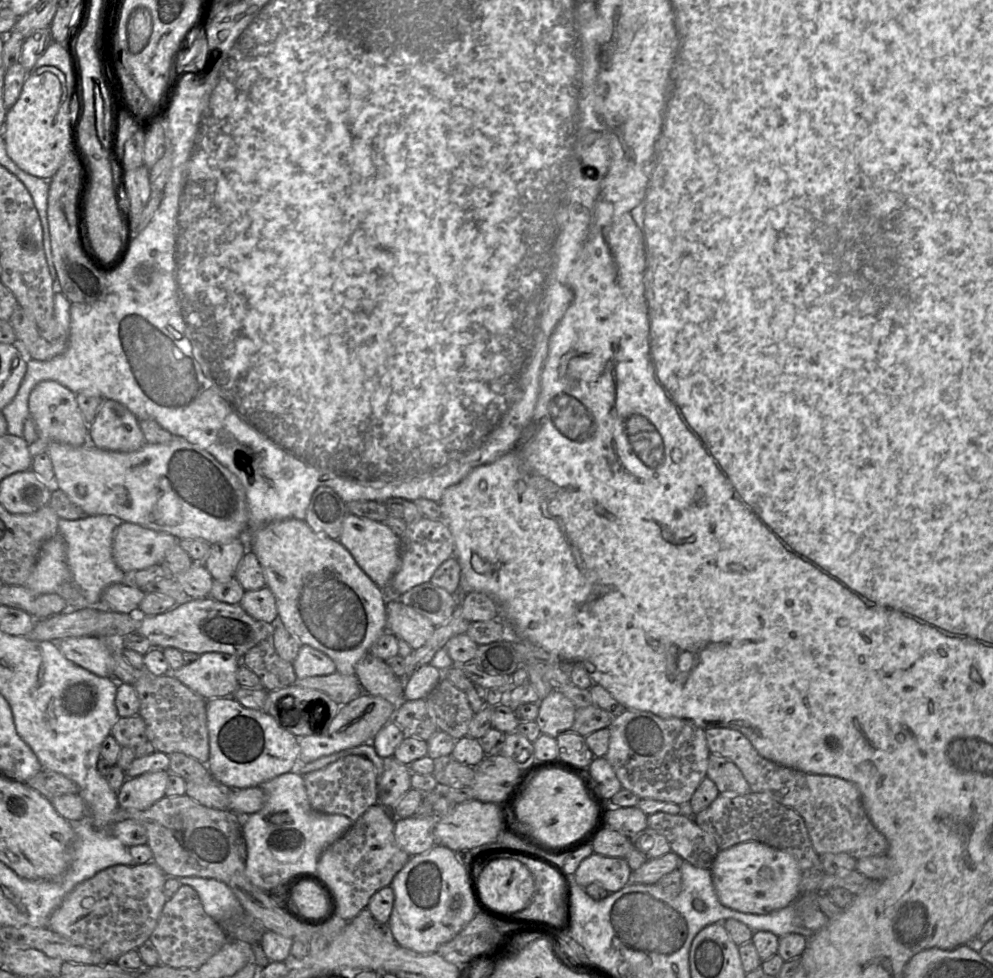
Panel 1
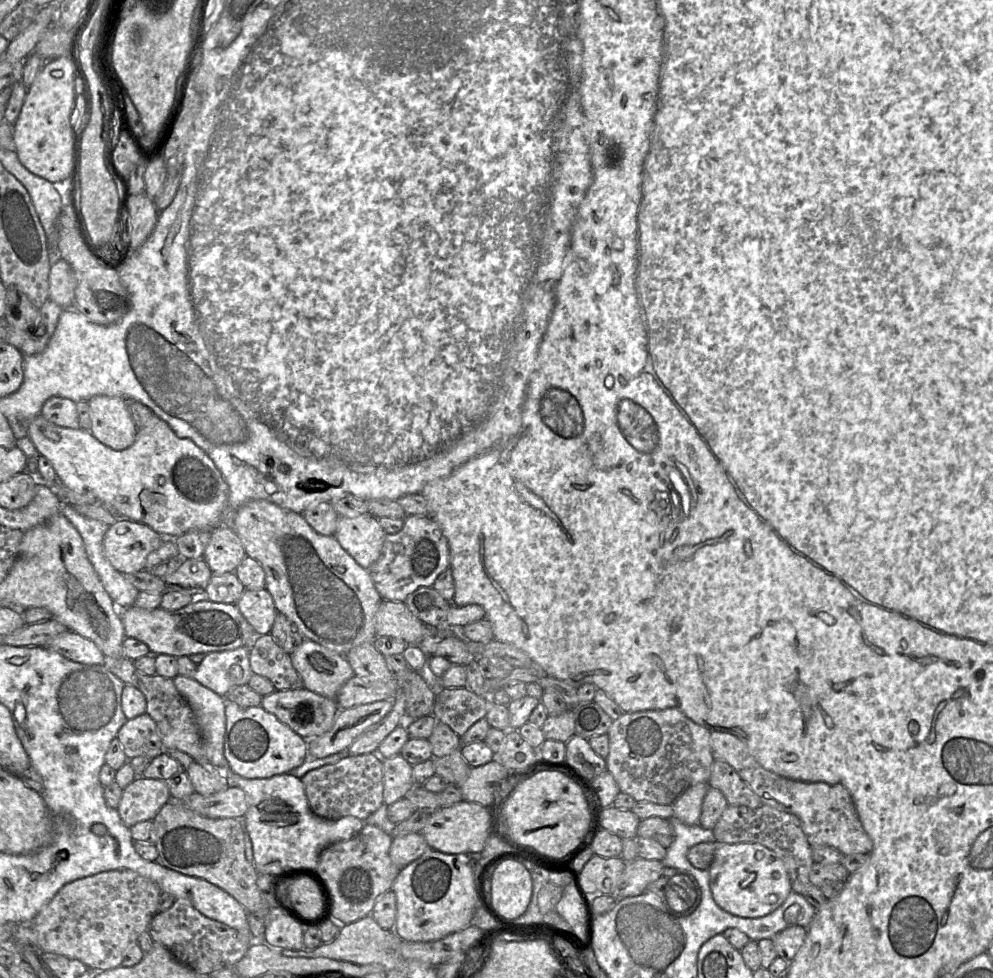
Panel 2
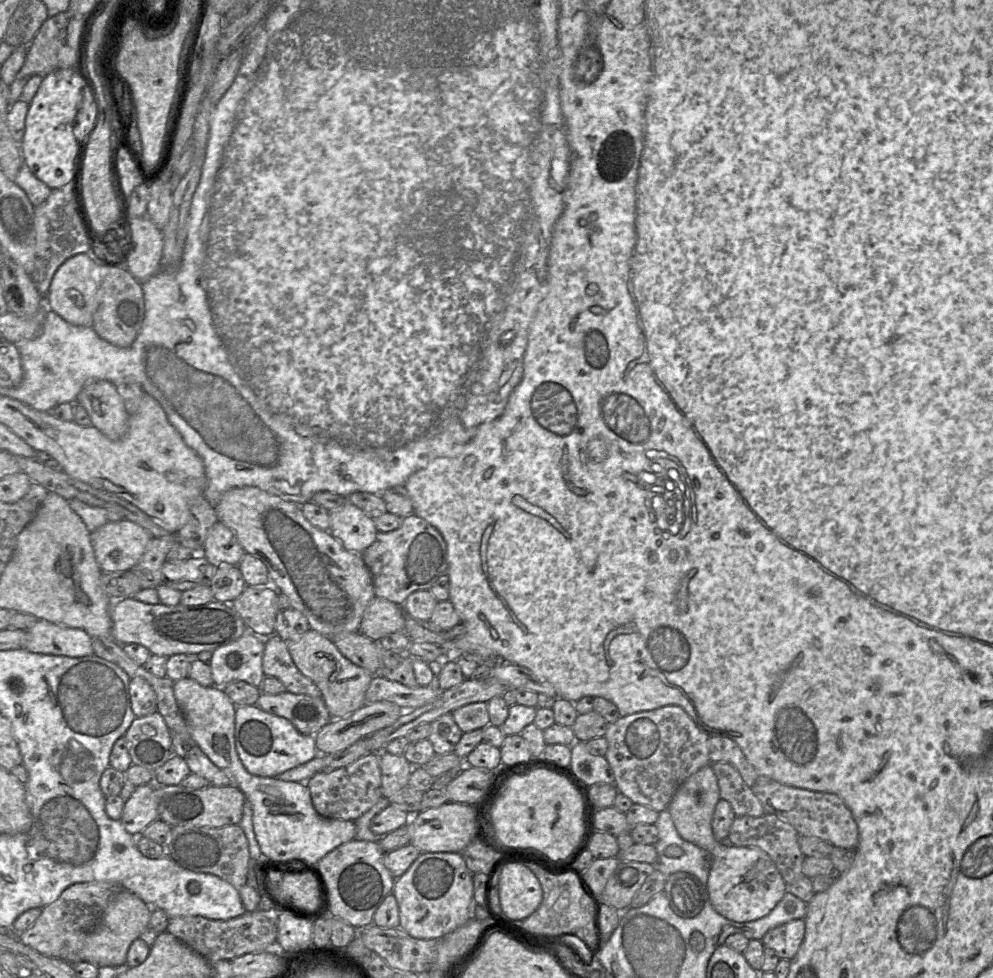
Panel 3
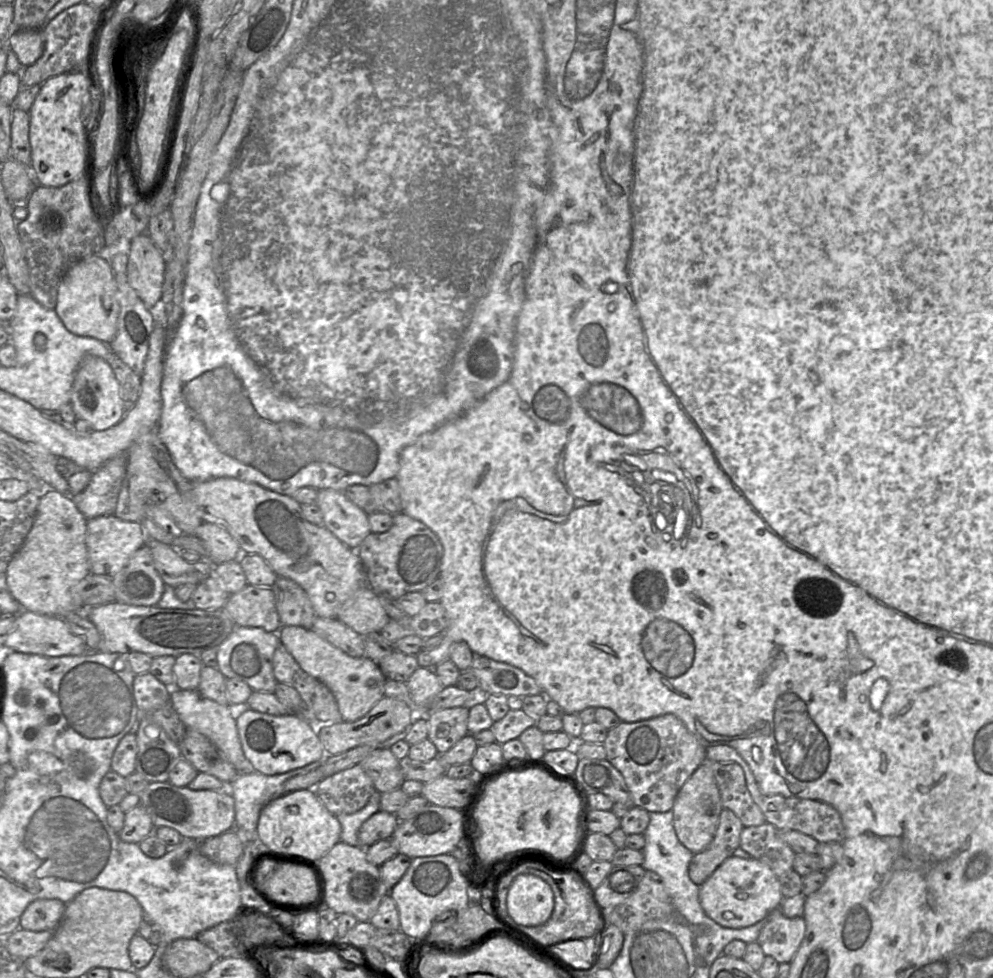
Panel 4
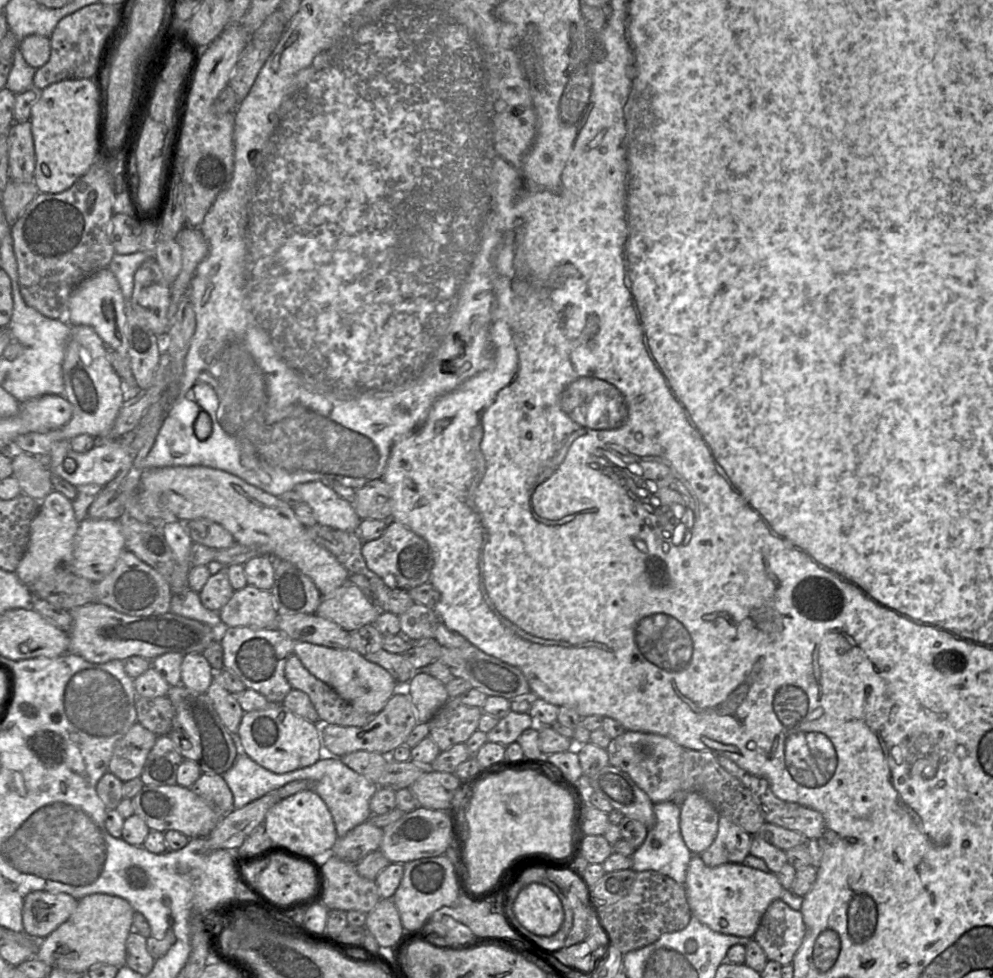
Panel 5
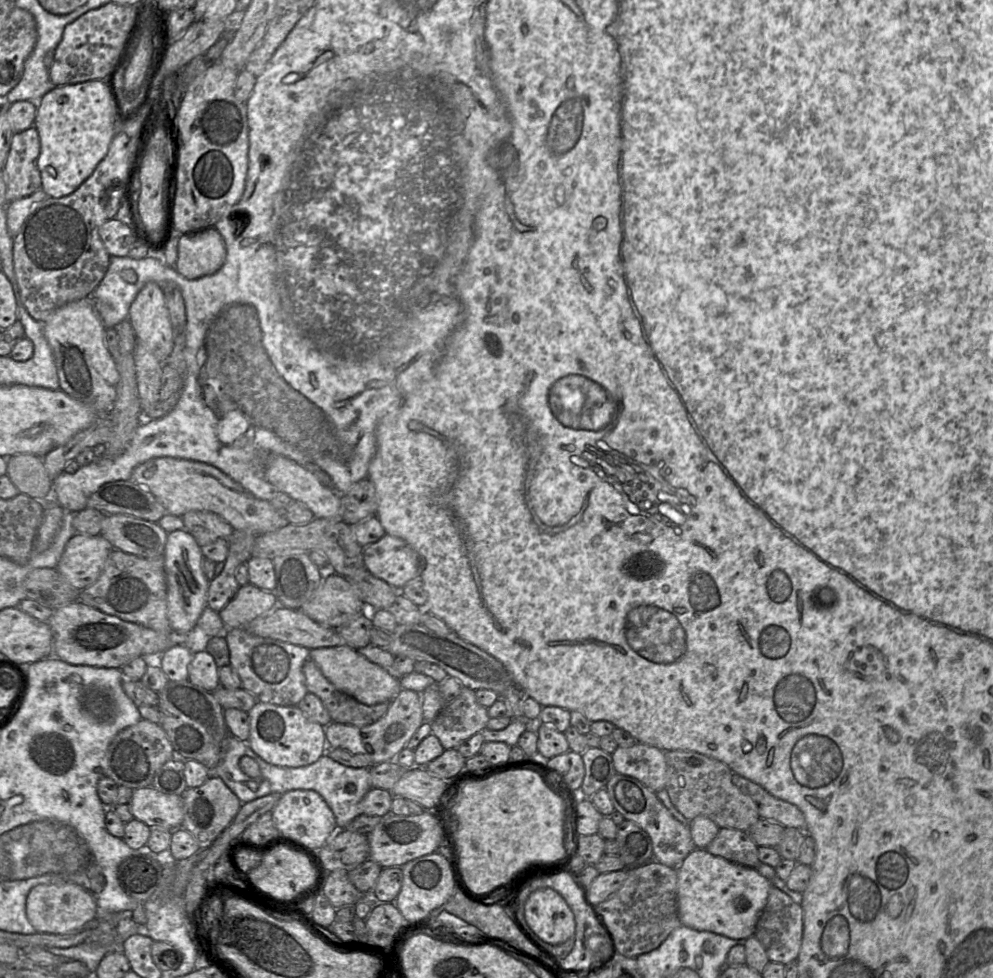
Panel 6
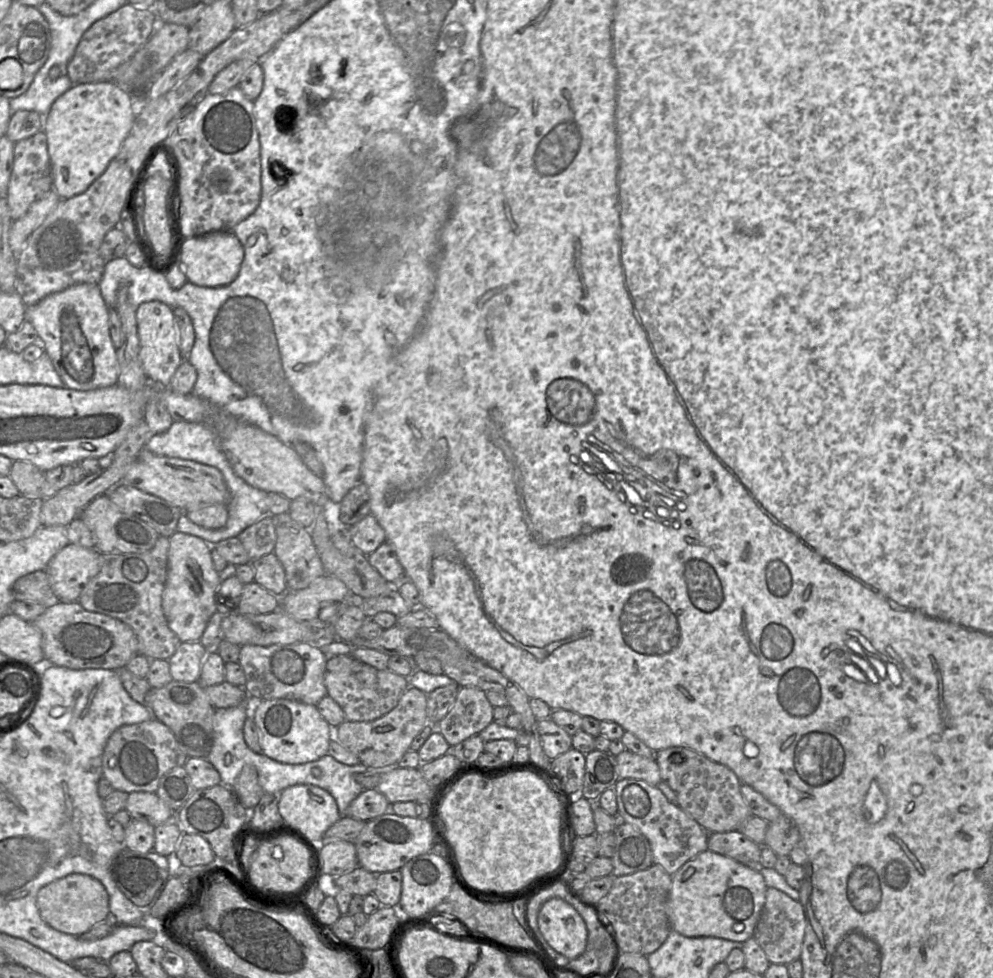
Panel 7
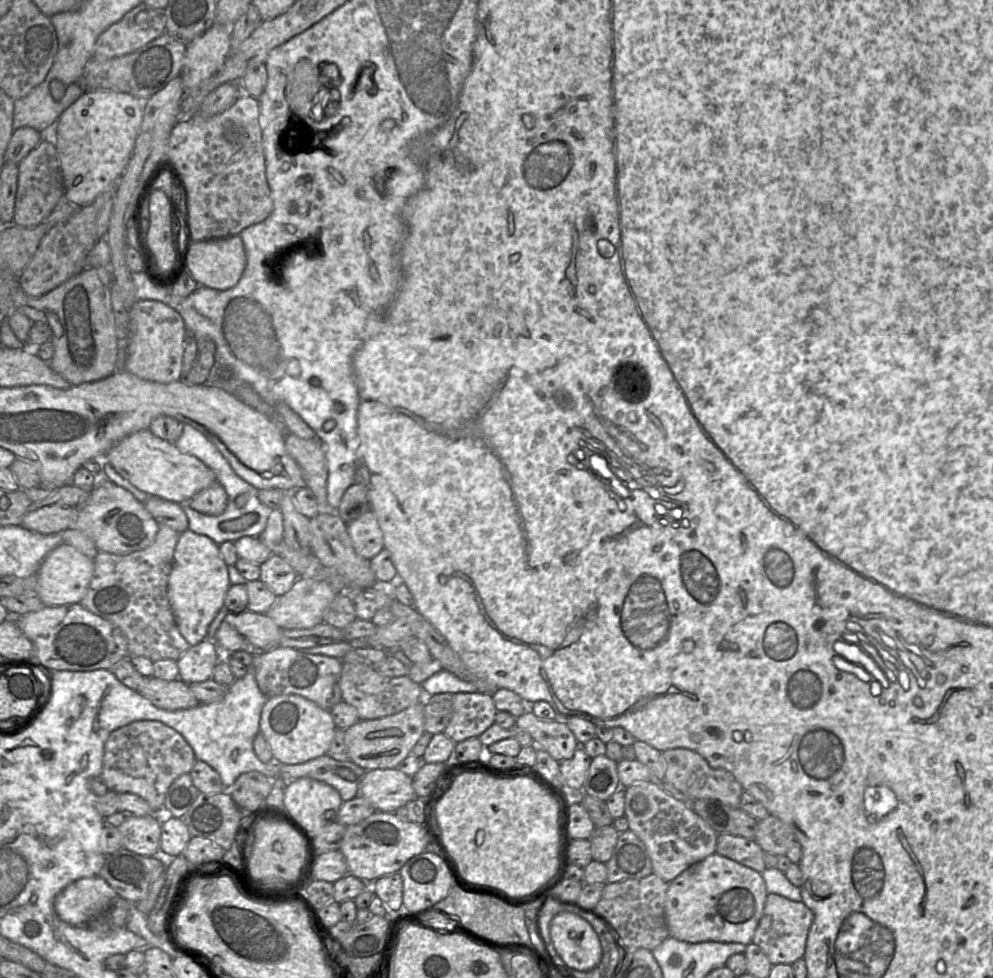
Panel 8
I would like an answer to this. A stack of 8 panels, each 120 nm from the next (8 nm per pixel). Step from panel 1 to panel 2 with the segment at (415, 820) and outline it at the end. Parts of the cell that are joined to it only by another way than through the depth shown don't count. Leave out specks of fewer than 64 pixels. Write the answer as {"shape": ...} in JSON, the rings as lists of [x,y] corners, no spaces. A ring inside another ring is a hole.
{"shape":[[[420,832],[394,835],[389,855],[393,863],[402,869],[428,851],[424,836]]]}

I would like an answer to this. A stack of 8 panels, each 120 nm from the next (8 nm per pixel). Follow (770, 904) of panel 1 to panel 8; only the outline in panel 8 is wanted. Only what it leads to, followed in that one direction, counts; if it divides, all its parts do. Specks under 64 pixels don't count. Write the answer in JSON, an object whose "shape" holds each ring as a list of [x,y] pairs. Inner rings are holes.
{"shape":[[[712,854],[672,880],[665,896],[669,935],[688,943],[752,943],[768,892],[761,873],[732,859]]]}

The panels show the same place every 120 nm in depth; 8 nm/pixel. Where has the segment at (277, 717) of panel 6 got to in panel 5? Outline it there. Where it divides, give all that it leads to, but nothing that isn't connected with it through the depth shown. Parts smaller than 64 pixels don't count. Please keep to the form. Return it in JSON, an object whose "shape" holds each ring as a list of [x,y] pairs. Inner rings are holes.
{"shape":[[[269,704],[264,709],[245,712],[237,734],[244,754],[263,768],[284,774],[311,766],[320,759],[322,724],[311,723],[282,704]]]}

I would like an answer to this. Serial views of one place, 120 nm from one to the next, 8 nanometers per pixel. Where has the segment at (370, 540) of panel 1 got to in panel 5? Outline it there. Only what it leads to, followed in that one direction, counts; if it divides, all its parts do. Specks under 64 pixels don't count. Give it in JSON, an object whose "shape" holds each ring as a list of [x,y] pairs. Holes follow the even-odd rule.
{"shape":[[[311,481],[298,484],[293,490],[311,507],[318,524],[345,532],[358,531],[361,519],[355,509],[329,484]]]}

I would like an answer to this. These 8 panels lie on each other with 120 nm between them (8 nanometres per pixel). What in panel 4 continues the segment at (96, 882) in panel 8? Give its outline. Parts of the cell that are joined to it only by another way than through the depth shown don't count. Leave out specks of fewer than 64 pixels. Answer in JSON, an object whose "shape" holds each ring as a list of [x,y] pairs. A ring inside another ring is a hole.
{"shape":[[[37,899],[20,917],[19,929],[29,931],[54,930],[61,921],[66,903],[58,899]]]}

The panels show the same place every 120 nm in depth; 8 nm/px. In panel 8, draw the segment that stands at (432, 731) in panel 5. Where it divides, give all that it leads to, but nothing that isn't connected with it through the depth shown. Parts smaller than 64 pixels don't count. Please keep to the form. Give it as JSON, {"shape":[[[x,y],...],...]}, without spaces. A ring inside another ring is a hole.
{"shape":[[[481,692],[453,694],[453,715],[444,732],[454,743],[478,738],[495,723],[492,695]]]}

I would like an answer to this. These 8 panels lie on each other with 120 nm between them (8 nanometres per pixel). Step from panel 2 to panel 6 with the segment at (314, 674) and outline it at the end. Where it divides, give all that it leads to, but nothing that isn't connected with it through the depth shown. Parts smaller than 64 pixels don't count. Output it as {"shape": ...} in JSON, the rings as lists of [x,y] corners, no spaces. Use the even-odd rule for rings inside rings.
{"shape":[[[344,643],[335,647],[310,650],[311,659],[336,689],[367,706],[391,702],[401,691],[400,681],[384,668],[368,660],[360,652]]]}

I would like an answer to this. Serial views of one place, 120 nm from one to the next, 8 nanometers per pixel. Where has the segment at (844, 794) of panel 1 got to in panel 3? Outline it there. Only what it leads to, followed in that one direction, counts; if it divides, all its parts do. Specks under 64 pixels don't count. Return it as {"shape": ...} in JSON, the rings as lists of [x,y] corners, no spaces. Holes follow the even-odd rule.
{"shape":[[[710,736],[708,750],[711,763],[727,762],[738,770],[745,784],[761,802],[765,814],[774,814],[786,821],[800,836],[817,837],[838,848],[856,849],[859,842],[858,826],[851,811],[839,796],[784,785],[761,775],[750,764],[740,747],[728,737]]]}

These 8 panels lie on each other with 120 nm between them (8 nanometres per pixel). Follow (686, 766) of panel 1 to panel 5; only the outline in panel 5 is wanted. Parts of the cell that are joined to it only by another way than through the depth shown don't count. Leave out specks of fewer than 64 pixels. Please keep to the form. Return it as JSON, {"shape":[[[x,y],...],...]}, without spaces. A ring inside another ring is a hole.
{"shape":[[[626,731],[611,740],[607,747],[609,765],[627,773],[635,784],[643,790],[653,804],[672,801],[682,782],[682,746],[668,737],[653,734]]]}

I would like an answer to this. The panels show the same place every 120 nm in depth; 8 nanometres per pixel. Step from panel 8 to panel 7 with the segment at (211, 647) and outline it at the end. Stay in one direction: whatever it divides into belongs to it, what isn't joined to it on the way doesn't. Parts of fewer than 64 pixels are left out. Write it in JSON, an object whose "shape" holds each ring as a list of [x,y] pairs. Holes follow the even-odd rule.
{"shape":[[[199,641],[180,642],[168,660],[172,678],[181,682],[199,681],[201,666],[208,652]]]}

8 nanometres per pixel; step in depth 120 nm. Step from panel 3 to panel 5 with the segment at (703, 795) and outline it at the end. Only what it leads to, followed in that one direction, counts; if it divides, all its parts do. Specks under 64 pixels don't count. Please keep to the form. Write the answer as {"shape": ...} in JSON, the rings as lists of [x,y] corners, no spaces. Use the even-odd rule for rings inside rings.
{"shape":[[[690,793],[680,807],[680,831],[693,855],[700,855],[714,842],[719,814],[700,794]]]}

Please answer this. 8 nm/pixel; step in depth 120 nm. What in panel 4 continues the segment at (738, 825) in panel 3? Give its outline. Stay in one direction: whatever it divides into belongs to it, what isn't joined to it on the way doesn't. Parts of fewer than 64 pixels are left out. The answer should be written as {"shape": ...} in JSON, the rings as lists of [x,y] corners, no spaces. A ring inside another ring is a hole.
{"shape":[[[768,822],[744,827],[740,835],[740,848],[769,866],[778,878],[793,869],[794,851],[779,837],[779,830]]]}

